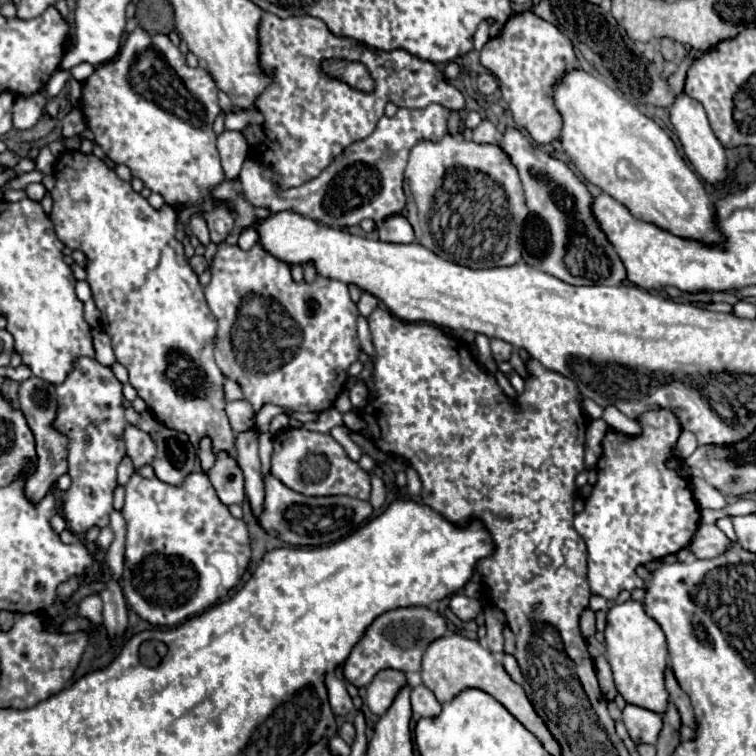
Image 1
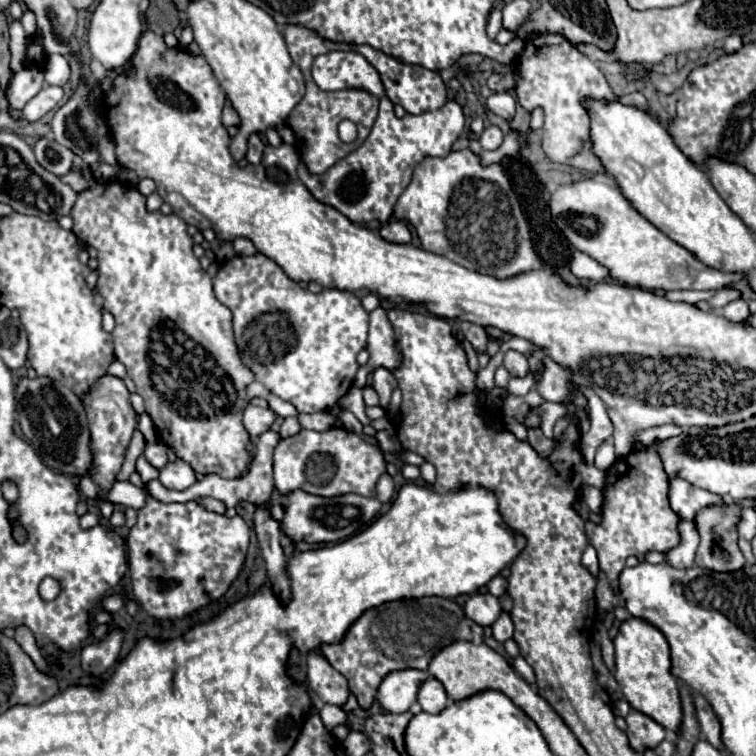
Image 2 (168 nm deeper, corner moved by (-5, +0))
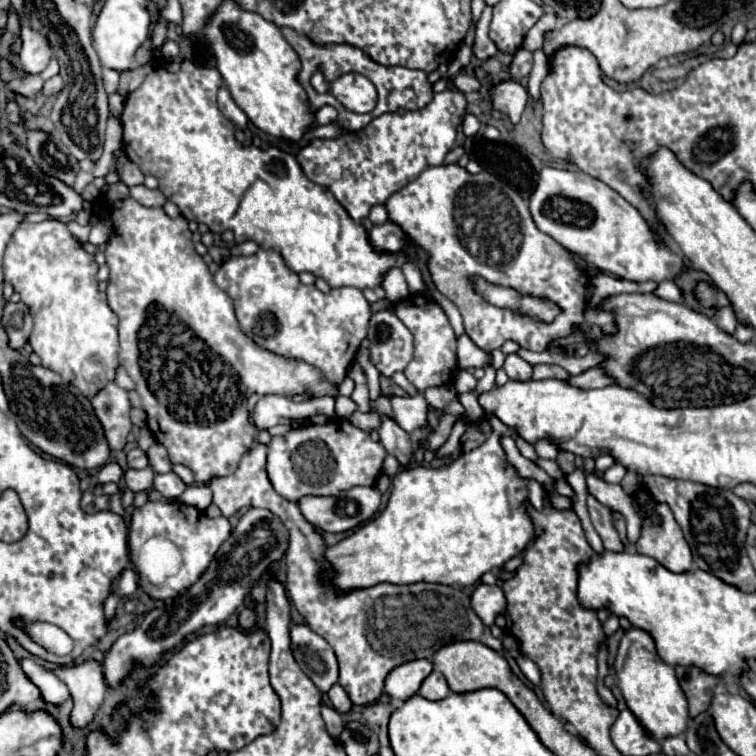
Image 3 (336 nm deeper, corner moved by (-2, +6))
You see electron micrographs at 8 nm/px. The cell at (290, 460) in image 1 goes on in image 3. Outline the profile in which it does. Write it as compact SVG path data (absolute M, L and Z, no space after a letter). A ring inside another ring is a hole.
M331 419L325 425L303 425L297 429L287 431L281 437L273 437L269 443L267 451L267 475L275 491L289 499L289 501L299 501L303 495L337 495L339 491L357 487L357 485L375 485L377 477L381 475L383 459L385 459L385 449L379 441L373 441L371 435L363 429L357 429L351 425L347 419Z

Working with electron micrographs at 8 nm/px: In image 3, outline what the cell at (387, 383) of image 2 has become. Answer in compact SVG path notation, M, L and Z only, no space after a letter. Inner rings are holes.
M381 413L381 425L377 429L379 433L379 441L385 447L385 451L393 457L399 459L401 465L409 465L411 457L413 457L413 449L411 449L411 439L409 435L385 413Z

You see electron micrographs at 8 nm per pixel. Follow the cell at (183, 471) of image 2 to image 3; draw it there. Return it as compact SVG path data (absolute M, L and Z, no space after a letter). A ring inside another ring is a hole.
M169 471L169 473L157 473L155 475L155 489L159 491L159 493L163 493L167 499L179 499L179 495L185 491L185 483L181 481L181 477L177 475L177 473L173 473L173 471Z

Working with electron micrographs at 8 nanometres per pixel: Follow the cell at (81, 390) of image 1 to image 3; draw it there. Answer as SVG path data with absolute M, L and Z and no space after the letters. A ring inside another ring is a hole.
M111 381L91 399L91 405L95 409L97 419L101 421L109 449L121 451L133 427L133 423L129 421L131 403L127 391L121 389L115 381Z

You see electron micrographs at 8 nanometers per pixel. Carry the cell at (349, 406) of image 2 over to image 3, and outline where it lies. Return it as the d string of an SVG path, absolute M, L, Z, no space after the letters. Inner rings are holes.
M265 395L257 401L253 409L253 423L259 429L269 429L277 423L283 423L283 417L291 421L299 421L299 419L309 419L319 413L333 419L335 417L335 397L325 395L325 397L295 403L285 395Z

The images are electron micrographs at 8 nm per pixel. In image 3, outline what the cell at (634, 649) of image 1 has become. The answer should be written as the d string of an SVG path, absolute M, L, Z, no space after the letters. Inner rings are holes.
M631 627L623 635L615 659L615 673L617 673L617 685L627 701L627 707L655 739L679 735L687 729L687 721L689 721L687 699L679 687L675 669L659 659L655 641L647 631L639 627Z

